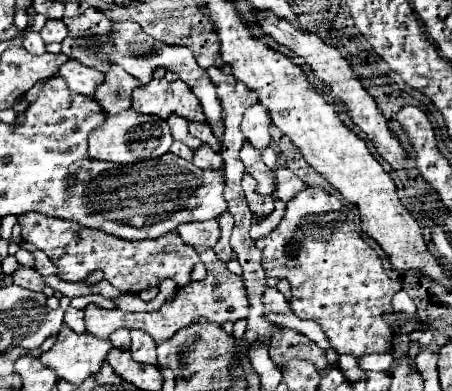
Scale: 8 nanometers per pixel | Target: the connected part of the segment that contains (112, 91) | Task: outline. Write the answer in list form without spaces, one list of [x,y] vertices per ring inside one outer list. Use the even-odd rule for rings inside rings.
[[[112,65],[106,73],[106,81],[96,91],[96,101],[108,115],[116,115],[124,109],[130,109],[132,92],[142,83],[126,73],[120,65]]]

